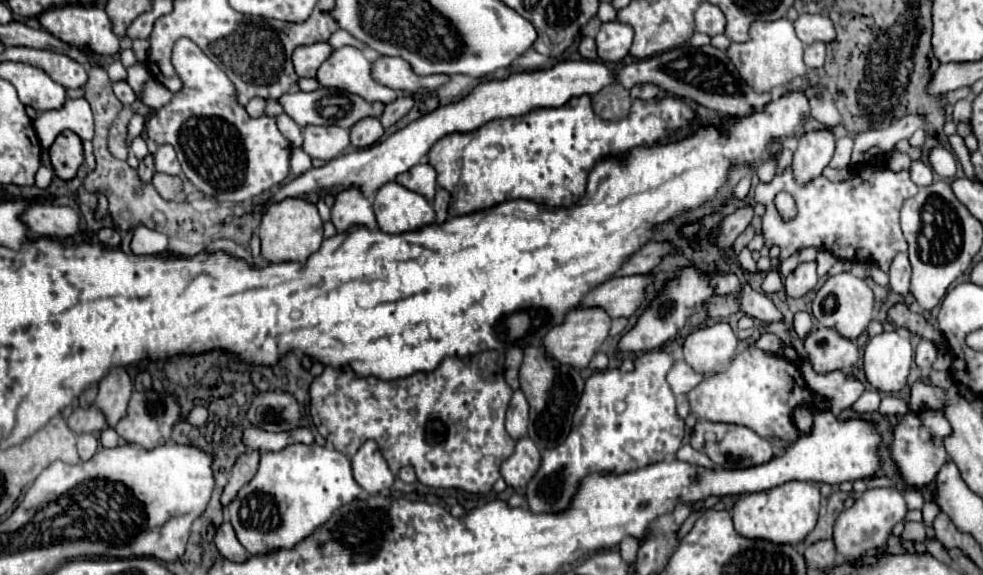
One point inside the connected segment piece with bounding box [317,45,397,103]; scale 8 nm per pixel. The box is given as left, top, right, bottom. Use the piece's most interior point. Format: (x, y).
(346, 69)

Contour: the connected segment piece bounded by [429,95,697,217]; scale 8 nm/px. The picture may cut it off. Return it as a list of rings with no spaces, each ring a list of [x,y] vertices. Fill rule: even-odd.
[[[581,95],[569,99],[565,107],[545,107],[545,111],[529,111],[517,119],[493,119],[469,135],[445,135],[429,151],[429,163],[437,171],[437,185],[451,193],[449,215],[469,215],[473,211],[485,211],[497,203],[509,199],[539,201],[549,207],[569,207],[585,195],[585,183],[589,171],[605,157],[621,157],[633,147],[653,147],[661,139],[673,135],[677,129],[697,123],[697,113],[681,97],[665,97],[655,101],[635,99],[631,113],[621,121],[603,121],[593,113],[591,97]]]

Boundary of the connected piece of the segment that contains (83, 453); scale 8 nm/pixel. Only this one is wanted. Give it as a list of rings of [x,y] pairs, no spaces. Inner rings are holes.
[[[83,433],[83,435],[77,437],[77,449],[79,449],[79,457],[83,461],[87,461],[87,459],[91,459],[95,455],[95,451],[99,449],[99,443],[97,443],[95,435]]]

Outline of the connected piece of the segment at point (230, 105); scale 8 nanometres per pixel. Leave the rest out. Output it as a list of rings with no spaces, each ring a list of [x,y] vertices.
[[[191,39],[175,43],[173,67],[183,79],[183,89],[147,119],[149,139],[157,145],[173,145],[185,177],[205,195],[217,197],[219,203],[245,203],[277,187],[291,173],[291,145],[277,129],[275,119],[249,117],[237,103],[229,77]]]

